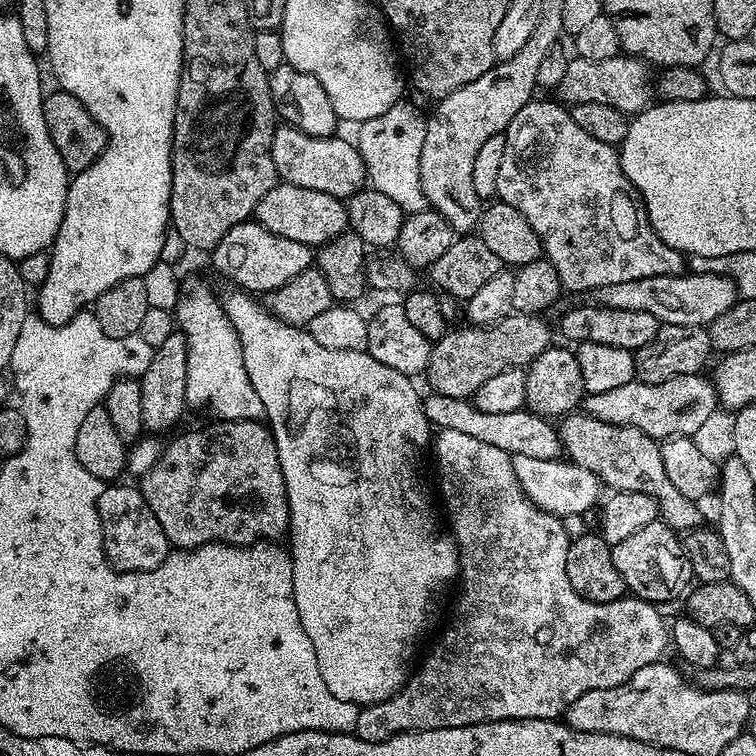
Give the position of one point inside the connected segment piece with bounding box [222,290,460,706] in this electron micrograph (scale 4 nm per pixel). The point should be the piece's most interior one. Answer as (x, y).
(368, 564)

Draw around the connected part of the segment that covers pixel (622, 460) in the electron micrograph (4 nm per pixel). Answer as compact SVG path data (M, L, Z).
M577 410L561 419L558 424L560 440L564 443L564 452L571 463L590 470L603 485L618 492L641 492L650 494L656 500L659 515L664 523L684 534L693 528L701 527L701 505L695 500L678 494L674 482L666 478L666 466L662 466L660 444L651 436L642 434L642 430L630 426L618 426L604 422Z

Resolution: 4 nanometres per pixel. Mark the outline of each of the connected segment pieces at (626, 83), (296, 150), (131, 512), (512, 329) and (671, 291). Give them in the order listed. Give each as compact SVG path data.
M621 54L606 58L603 62L590 62L590 58L576 56L568 61L558 96L568 106L598 102L602 106L617 108L625 114L645 112L654 100L654 72L651 70L653 71L639 56Z
M277 123L272 139L272 157L276 167L276 175L283 183L294 186L306 186L306 190L322 190L322 194L347 198L365 187L368 180L368 172L364 167L362 154L356 148L355 143L350 139L343 140L343 135L335 136L311 136L304 134L290 124Z
M112 482L105 487L98 498L100 529L104 535L104 552L112 567L119 572L149 572L158 566L170 554L170 545L166 530L154 518L154 510L146 502L139 487L132 488L125 482Z
M511 314L489 327L465 326L457 332L456 329L449 330L432 346L426 373L431 391L439 396L466 400L475 397L478 386L483 386L489 378L502 374L502 370L524 368L531 364L554 344L553 325L551 328L544 319L540 314Z
M685 271L679 276L658 274L654 278L630 278L630 282L610 282L594 293L595 303L616 310L642 310L654 314L661 325L711 326L718 314L726 314L738 299L736 283L718 272Z

